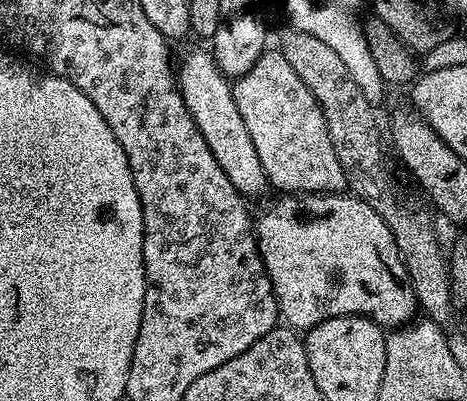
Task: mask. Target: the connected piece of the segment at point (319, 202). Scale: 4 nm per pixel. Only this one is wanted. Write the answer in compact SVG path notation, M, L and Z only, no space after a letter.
M343 192L330 194L283 194L278 197L260 216L254 221L255 239L259 241L259 253L263 258L263 264L271 278L271 285L275 290L275 297L279 302L279 315L290 327L296 330L310 330L321 322L332 320L338 316L367 316L374 324L384 330L396 330L412 323L414 312L417 312L417 301L411 276L407 273L405 262L397 250L397 242L381 214L373 210L373 206L361 197Z

